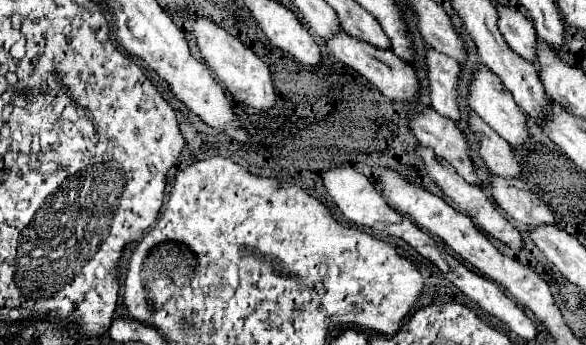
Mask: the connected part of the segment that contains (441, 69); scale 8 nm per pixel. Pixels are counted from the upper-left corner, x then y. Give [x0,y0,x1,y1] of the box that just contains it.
[423,44,461,122]

